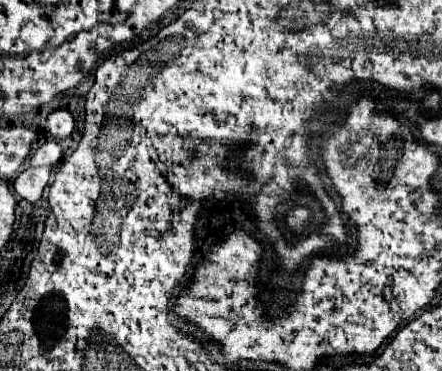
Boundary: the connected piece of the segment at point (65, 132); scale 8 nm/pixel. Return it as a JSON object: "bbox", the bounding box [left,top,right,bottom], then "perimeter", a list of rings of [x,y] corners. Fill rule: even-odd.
{"bbox":[47,109,73,141],"perimeter":[[[57,109],[47,119],[47,131],[53,135],[53,139],[63,141],[73,131],[73,115],[65,109]]]}

